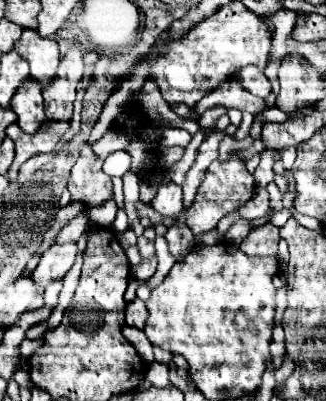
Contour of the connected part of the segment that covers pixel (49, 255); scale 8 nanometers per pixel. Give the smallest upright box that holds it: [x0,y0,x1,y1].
[32,243,76,287]

